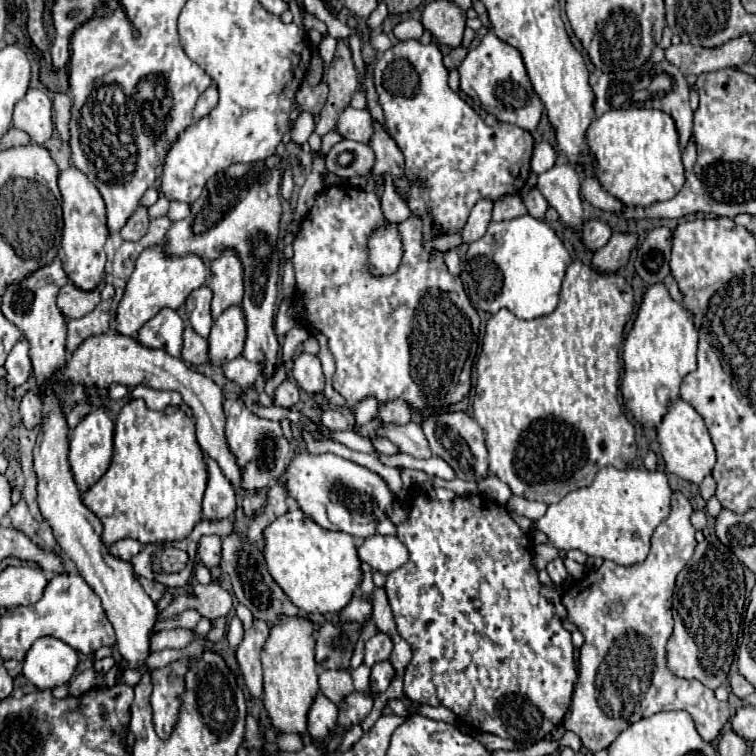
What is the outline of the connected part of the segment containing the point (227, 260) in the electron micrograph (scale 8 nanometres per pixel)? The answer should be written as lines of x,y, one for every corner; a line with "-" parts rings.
225,251
219,259
211,263
211,281
213,291
211,315
217,319
225,309
241,305
243,299
243,267
233,251

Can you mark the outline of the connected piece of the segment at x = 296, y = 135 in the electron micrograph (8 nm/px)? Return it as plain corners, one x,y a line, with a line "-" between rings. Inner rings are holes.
303,111
303,113
297,117
297,121
295,121
293,129
291,129
291,141
293,141
295,145
303,145
303,143
307,143
309,135
311,135
313,131
315,131
313,115
307,113
307,111

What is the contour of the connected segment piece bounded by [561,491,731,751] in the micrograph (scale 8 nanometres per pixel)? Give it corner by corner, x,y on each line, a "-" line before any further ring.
673,491
671,495
671,513
669,517
653,531
651,537
651,549
643,563
637,565
617,565
613,561
603,561
603,565
595,571
589,571
581,581
573,583
563,593
563,605
569,613
569,621
577,625
581,635
585,637
583,647
579,649
579,679
575,683
573,701
567,713
567,719
563,719
565,729
575,731
585,749
599,751
607,749
615,737
627,729
633,721
639,721
641,717
649,717
657,711
673,711
673,709
685,709
699,731
699,735
711,743
717,739
721,729
731,717
729,703
717,701
713,691
707,689
697,679
681,679
673,675
667,667
667,639
673,631
673,617
671,617
671,595
675,589
675,579
679,571
687,565
695,551
695,527
691,525
691,503
681,491

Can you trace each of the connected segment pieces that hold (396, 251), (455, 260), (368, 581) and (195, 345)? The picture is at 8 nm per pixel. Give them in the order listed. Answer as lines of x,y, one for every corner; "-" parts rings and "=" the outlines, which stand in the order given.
387,223
383,227
373,229
369,235
369,263
367,271
373,277
391,275
399,269
403,257
401,235
397,231
397,223
=
455,249
447,251
447,253
443,255
443,259
445,259
445,265
447,265
449,273
453,273
453,275
459,275
459,273
461,273
461,265
459,265
459,255
457,255
457,251
455,251
=
363,563
363,583
361,583
361,597
371,597
371,593
375,591
373,585
373,577
371,577
371,567
367,563
=
189,325
183,331
183,349
181,349
181,359
189,365
201,365
207,361
207,339
197,335

